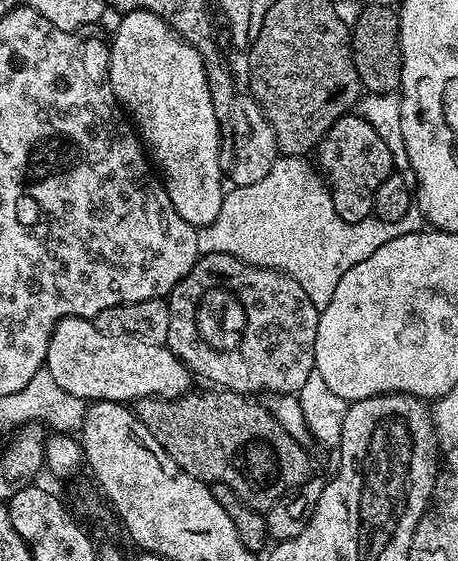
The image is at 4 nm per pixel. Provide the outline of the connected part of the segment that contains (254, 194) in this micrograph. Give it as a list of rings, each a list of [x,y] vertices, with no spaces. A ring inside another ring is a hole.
[[[280,155],[261,183],[232,188],[224,196],[217,219],[199,229],[197,243],[200,254],[233,255],[250,265],[286,273],[301,283],[315,306],[324,309],[349,267],[357,267],[361,259],[369,259],[377,247],[397,235],[418,233],[425,222],[418,208],[412,207],[397,223],[378,221],[374,215],[361,223],[345,223],[333,207],[324,174],[307,160],[306,156]]]

